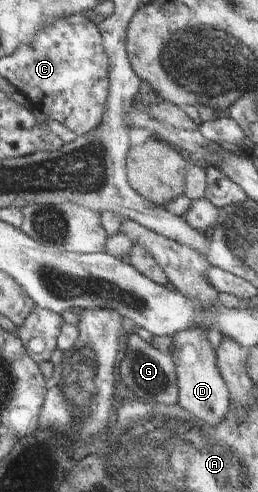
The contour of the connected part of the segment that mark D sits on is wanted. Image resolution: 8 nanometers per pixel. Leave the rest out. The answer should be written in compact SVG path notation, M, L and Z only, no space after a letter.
M198 324L194 328L182 330L174 334L174 350L170 356L176 362L176 372L178 373L179 399L178 402L190 412L199 422L206 422L208 426L216 426L226 412L230 410L231 394L226 384L226 380L220 372L217 362L217 350L212 348L208 339L206 326L200 328Z

